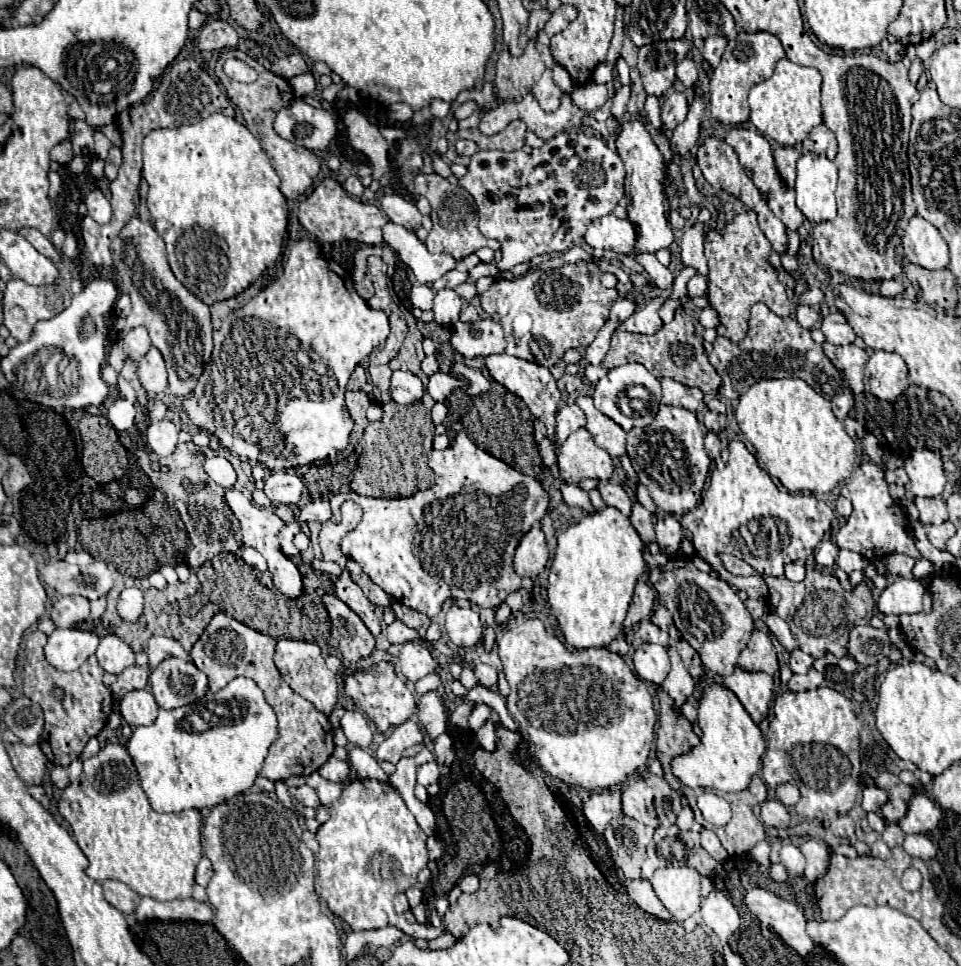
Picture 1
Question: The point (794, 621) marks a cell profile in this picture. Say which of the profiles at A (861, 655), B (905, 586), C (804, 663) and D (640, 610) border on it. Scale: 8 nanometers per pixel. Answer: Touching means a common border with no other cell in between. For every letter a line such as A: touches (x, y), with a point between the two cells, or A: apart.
A: touches (848, 635)
B: touches (875, 603)
C: touches (806, 652)
D: apart

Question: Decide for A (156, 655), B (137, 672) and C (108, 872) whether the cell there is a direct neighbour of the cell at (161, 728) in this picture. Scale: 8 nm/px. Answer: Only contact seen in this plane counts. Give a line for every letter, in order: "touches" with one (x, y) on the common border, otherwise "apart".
A: apart
B: apart
C: touches (145, 793)

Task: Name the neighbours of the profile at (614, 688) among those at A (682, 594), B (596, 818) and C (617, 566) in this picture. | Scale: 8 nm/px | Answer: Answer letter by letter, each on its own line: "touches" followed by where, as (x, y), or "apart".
A: apart
B: touches (598, 790)
C: touches (579, 647)

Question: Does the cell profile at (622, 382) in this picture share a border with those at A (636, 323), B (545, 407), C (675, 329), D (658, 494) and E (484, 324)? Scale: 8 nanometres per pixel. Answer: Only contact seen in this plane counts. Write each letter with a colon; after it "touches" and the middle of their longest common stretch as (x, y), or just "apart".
A: apart
B: apart
C: touches (637, 363)
D: touches (637, 426)
E: apart

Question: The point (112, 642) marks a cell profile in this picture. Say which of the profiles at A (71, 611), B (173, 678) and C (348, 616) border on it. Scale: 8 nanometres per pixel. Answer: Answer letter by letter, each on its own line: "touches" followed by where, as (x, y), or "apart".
A: apart
B: apart
C: apart

